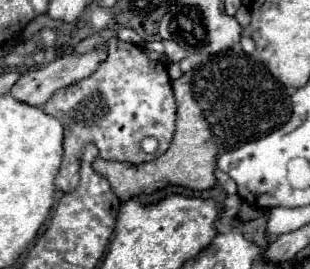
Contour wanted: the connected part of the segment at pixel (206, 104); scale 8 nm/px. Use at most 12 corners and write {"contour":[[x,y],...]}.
{"contour":[[239,44],[171,84],[163,156],[93,170],[123,202],[207,190],[223,152],[281,128],[291,100]]}

